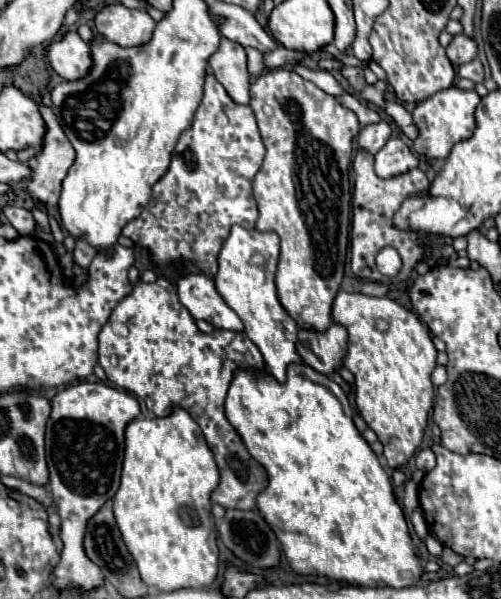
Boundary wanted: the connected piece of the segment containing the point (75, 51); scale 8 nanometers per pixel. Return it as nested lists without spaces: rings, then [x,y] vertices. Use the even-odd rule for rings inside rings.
[[[67,32],[63,40],[51,44],[47,48],[47,56],[53,70],[65,80],[81,80],[91,72],[93,66],[91,48],[77,32]]]

